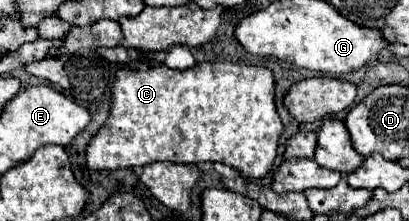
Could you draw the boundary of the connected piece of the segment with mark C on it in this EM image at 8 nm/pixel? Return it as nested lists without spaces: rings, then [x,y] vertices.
[[[202,62],[189,69],[169,69],[161,63],[147,71],[119,69],[111,89],[111,111],[105,125],[85,149],[91,170],[134,168],[155,163],[199,163],[219,161],[237,169],[243,177],[259,179],[271,169],[283,123],[275,109],[275,83],[267,67],[231,62]]]

